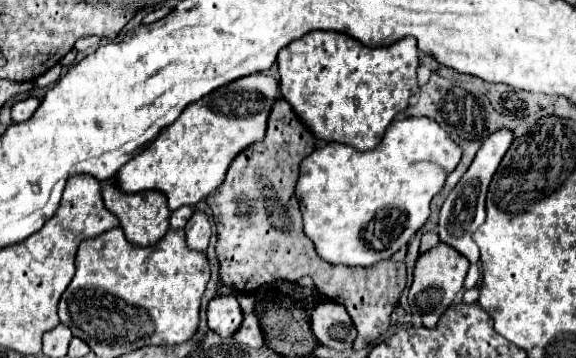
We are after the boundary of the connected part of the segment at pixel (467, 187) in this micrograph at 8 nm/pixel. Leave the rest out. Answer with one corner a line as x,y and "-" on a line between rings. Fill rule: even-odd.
499,129
495,131
491,137
487,137
481,145
481,149
477,151
471,167
467,169
467,173
463,175
463,179
455,185
455,189
449,193
449,197
445,199
443,207
441,207
441,215
439,215
439,239
443,243
447,243
449,247
457,249
461,255
465,255
469,259
469,263
477,263
479,261
479,247
473,243
471,235
479,229
479,225
485,221
485,195
487,195
487,187
503,159
503,155
507,153
509,145
513,143
515,133
511,129

